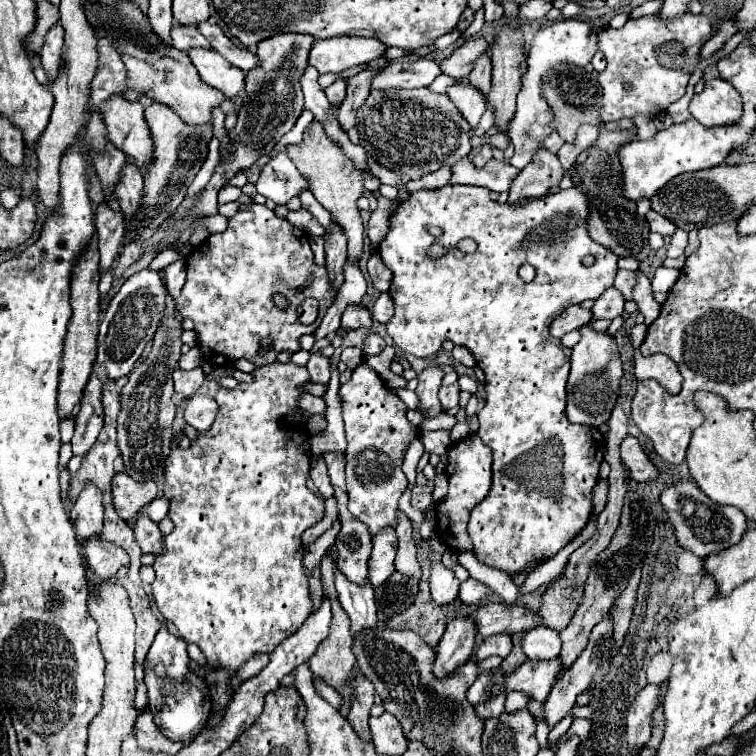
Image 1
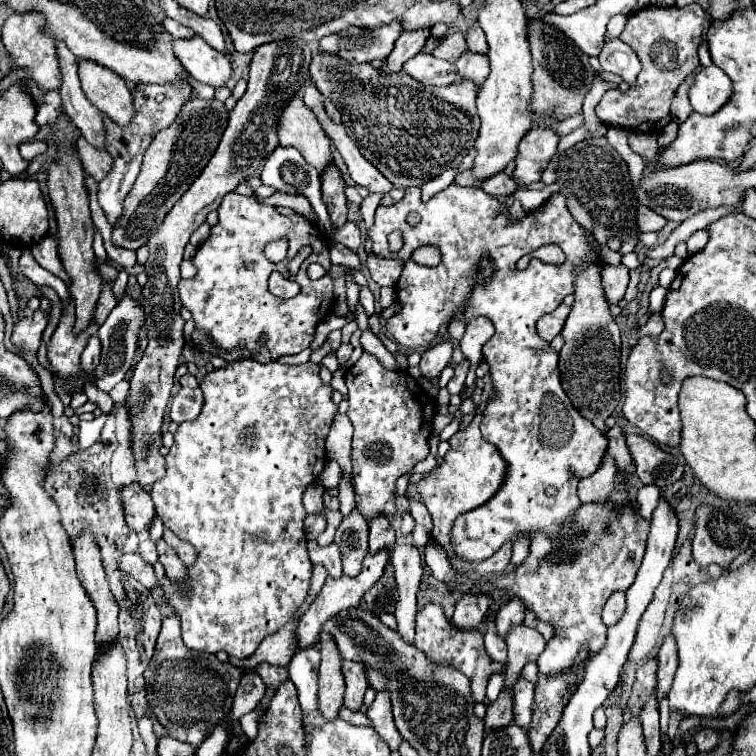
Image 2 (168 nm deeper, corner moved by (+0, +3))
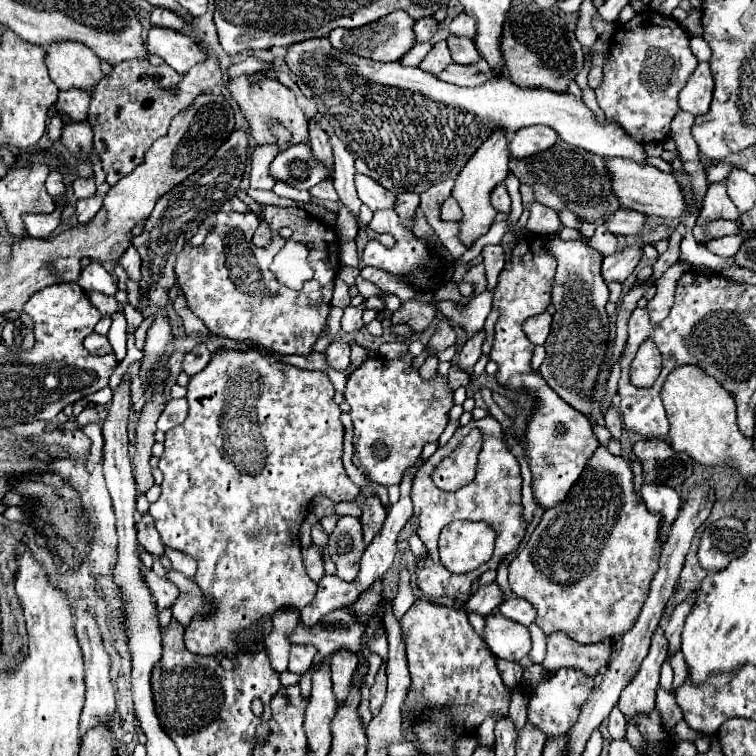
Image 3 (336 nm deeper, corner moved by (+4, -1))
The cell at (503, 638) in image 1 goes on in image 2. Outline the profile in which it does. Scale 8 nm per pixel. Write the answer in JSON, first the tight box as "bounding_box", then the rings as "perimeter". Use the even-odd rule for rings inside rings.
{"bounding_box":[495,598,525,640],"perimeter":[[[517,598],[509,600],[507,604],[503,604],[499,608],[497,618],[495,618],[495,628],[497,628],[497,636],[501,640],[505,640],[505,636],[509,634],[509,628],[519,626],[523,622],[523,612],[525,612],[525,606]]]}

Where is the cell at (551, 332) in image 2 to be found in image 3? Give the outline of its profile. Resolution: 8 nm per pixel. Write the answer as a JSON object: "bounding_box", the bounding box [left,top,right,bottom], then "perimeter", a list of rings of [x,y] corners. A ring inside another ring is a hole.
{"bounding_box":[523,312,551,344],"perimeter":[[[549,312],[533,316],[533,318],[525,320],[525,324],[523,324],[523,332],[533,344],[543,344],[549,336],[549,330],[551,330],[551,314]]]}

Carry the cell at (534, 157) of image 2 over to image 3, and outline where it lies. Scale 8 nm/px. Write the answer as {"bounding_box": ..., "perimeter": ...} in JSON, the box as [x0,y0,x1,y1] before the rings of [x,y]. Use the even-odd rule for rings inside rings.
{"bounding_box":[509,126,557,158],"perimeter":[[[529,126],[515,132],[513,140],[509,142],[509,150],[515,158],[527,158],[531,154],[543,152],[551,148],[557,140],[557,134],[545,126]]]}

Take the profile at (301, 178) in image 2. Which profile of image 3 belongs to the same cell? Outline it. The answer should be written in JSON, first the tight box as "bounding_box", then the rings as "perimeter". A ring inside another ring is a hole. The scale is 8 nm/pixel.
{"bounding_box":[271,142,333,190],"perimeter":[[[301,142],[275,156],[271,164],[271,174],[293,188],[309,190],[321,180],[329,180],[333,172],[313,156],[307,142]]]}

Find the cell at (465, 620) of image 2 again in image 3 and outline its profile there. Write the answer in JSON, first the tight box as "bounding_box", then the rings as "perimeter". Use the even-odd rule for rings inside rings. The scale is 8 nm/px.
{"bounding_box":[461,582,503,616],"perimeter":[[[491,582],[491,584],[479,586],[479,590],[461,608],[465,612],[479,612],[481,616],[485,616],[485,614],[491,614],[493,610],[497,610],[501,606],[501,602],[503,602],[503,592],[497,582]]]}

